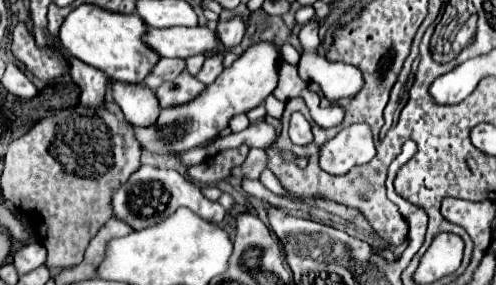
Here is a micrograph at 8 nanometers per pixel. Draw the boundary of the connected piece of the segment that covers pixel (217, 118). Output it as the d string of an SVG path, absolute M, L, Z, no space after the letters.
M273 42L251 44L229 68L225 68L219 74L213 86L207 86L207 90L201 96L197 96L193 102L163 110L157 120L157 126L135 128L135 136L141 148L167 154L167 152L181 152L197 144L211 142L215 136L219 136L219 132L227 126L227 122L235 114L249 112L251 108L263 104L265 98L275 90L279 60L281 60L281 52L279 48L275 48Z

